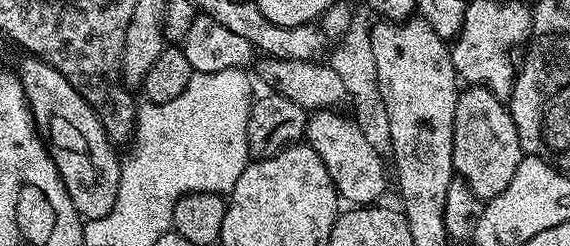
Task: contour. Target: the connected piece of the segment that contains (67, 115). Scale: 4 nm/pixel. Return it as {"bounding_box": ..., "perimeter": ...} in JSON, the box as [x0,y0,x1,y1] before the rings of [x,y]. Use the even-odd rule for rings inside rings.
{"bounding_box":[18,56,121,219],"perimeter":[[[24,56],[18,69],[18,77],[28,107],[32,109],[32,119],[36,121],[36,129],[41,138],[47,142],[48,153],[58,168],[58,176],[80,214],[81,219],[101,218],[114,208],[114,200],[118,200],[118,184],[120,183],[121,155],[116,155],[117,147],[108,138],[104,126],[98,116],[82,100],[82,96],[50,64],[41,58]]]}

